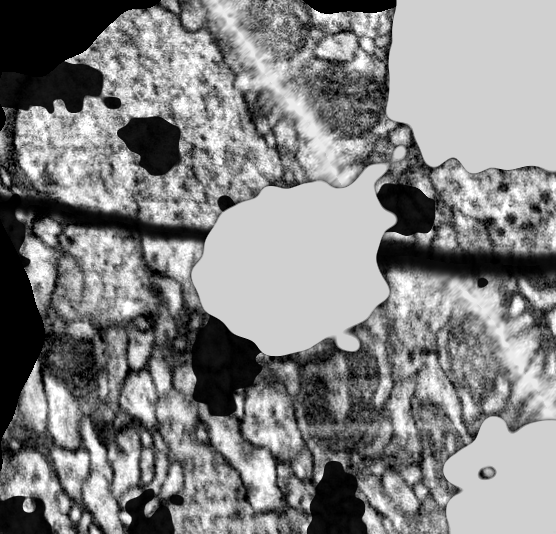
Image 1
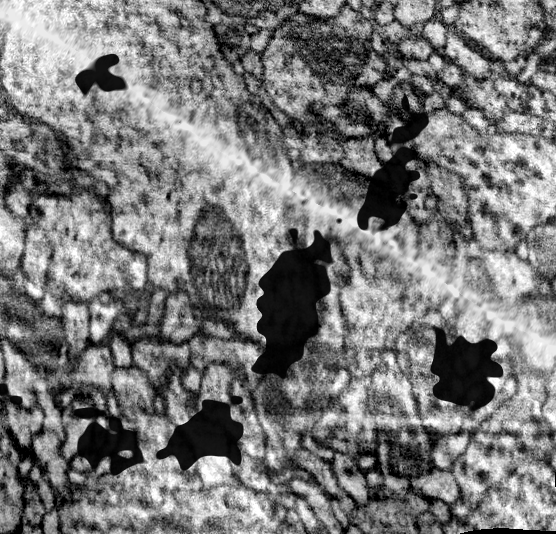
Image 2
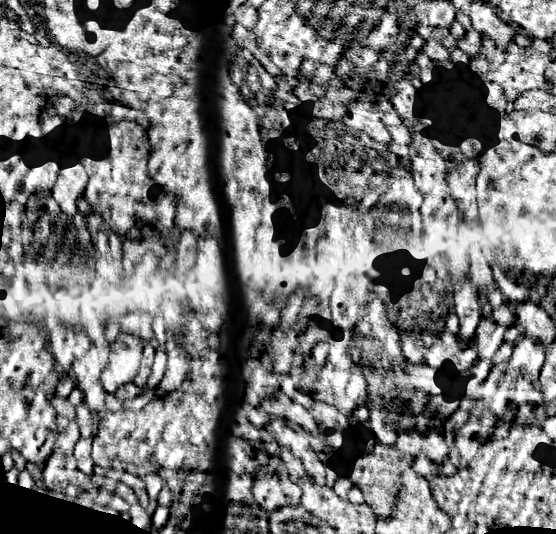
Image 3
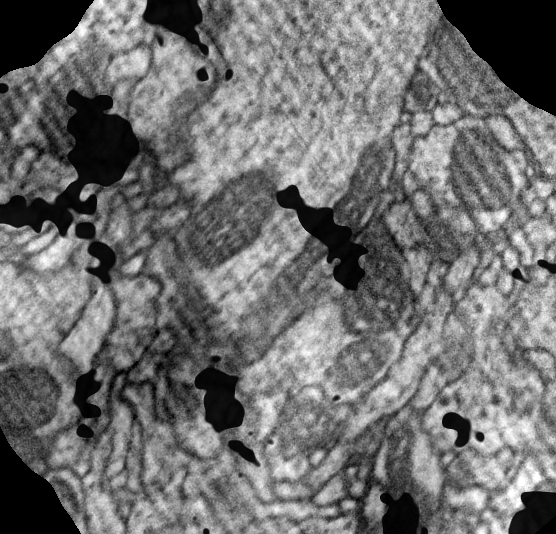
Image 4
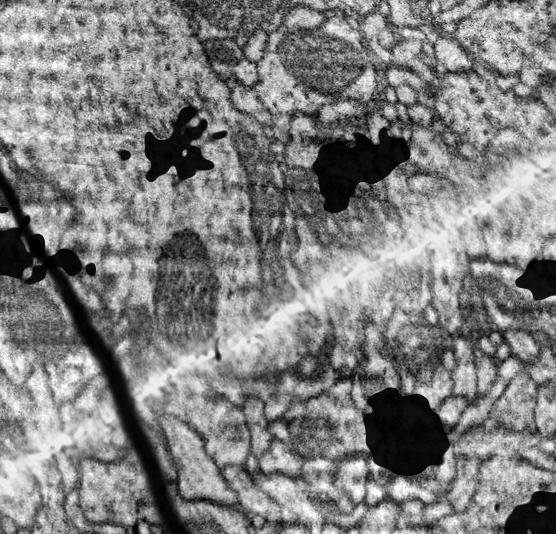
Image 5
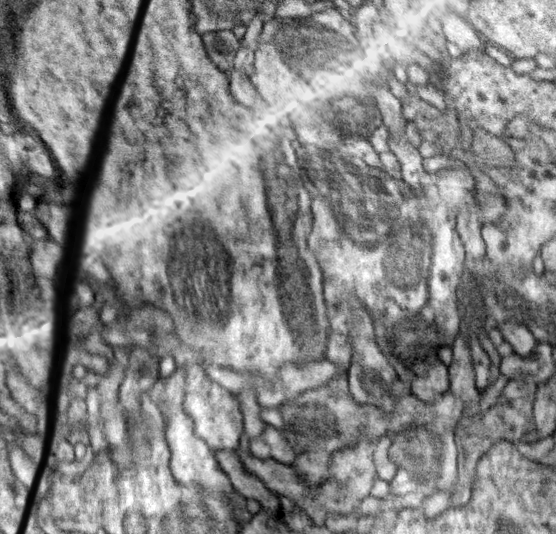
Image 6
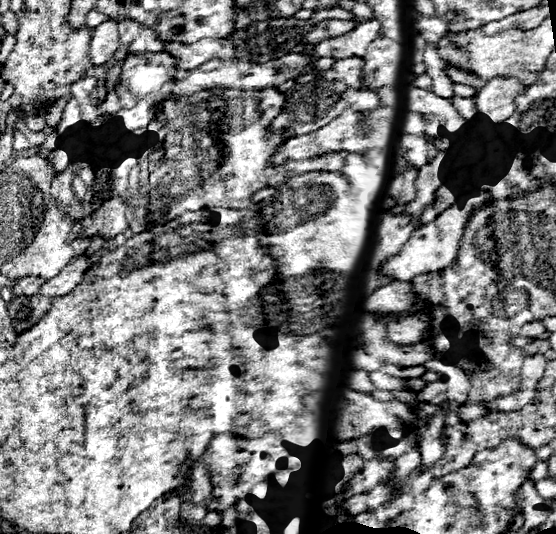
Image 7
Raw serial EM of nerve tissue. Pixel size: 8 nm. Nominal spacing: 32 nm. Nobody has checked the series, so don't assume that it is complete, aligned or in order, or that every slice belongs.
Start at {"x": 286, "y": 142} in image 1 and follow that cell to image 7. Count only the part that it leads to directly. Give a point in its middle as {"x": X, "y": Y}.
{"x": 29, "y": 285}

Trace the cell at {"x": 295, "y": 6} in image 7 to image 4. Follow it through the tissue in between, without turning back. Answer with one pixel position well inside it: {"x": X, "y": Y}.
{"x": 374, "y": 515}

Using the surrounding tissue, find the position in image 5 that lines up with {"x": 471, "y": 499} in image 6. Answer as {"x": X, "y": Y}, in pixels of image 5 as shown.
{"x": 469, "y": 507}

